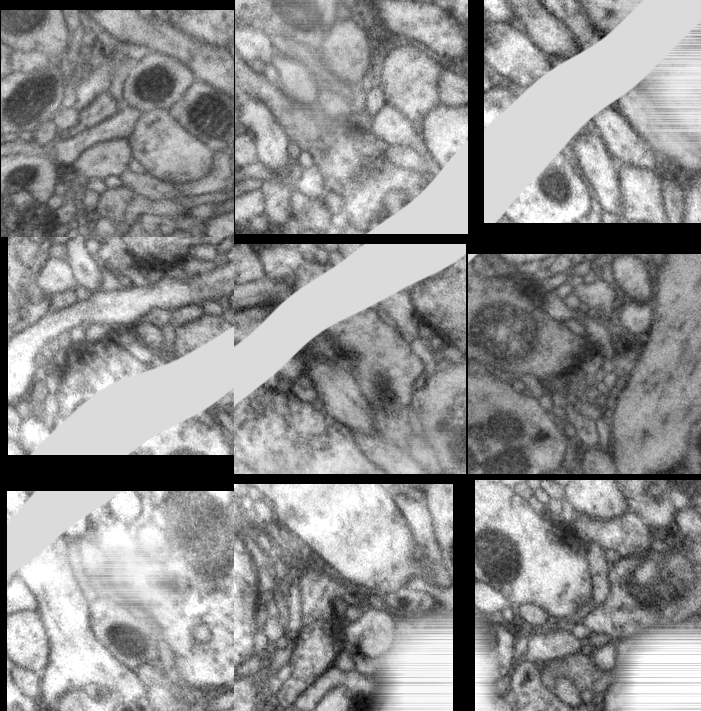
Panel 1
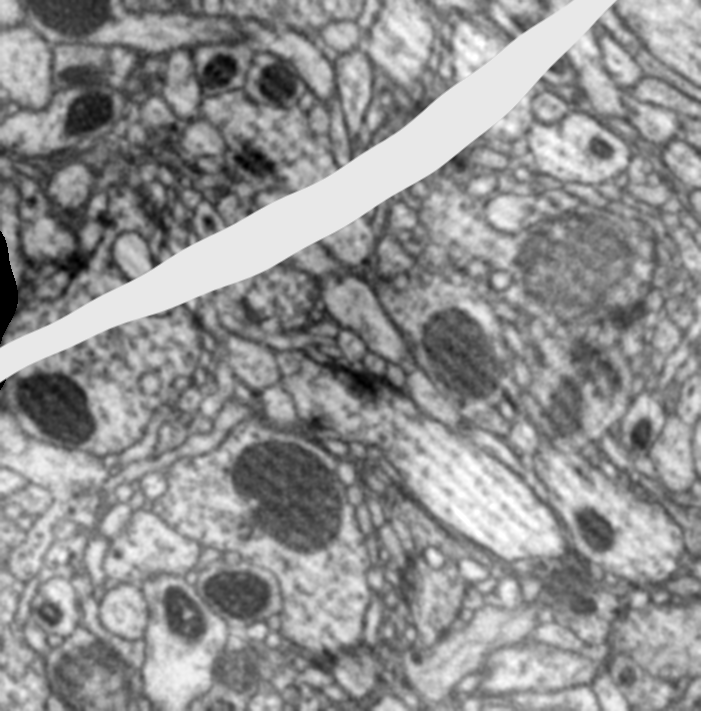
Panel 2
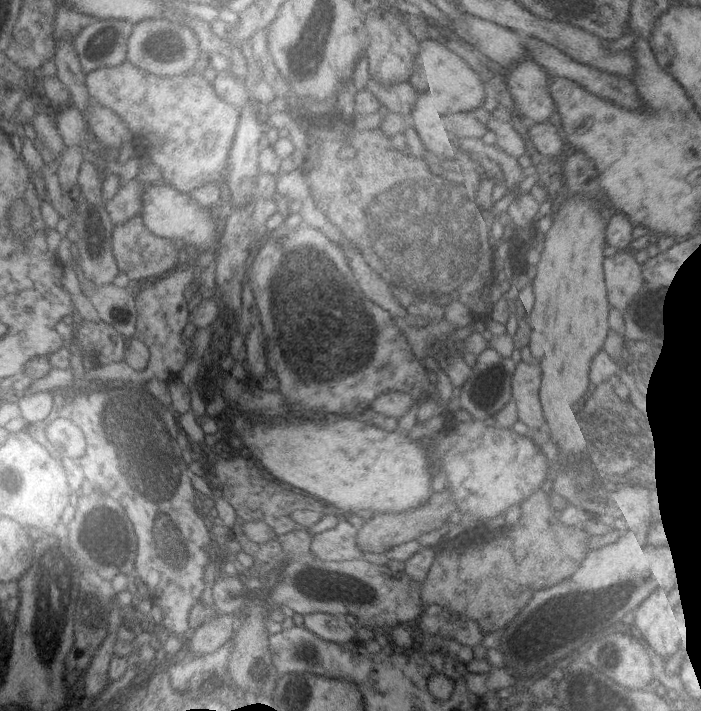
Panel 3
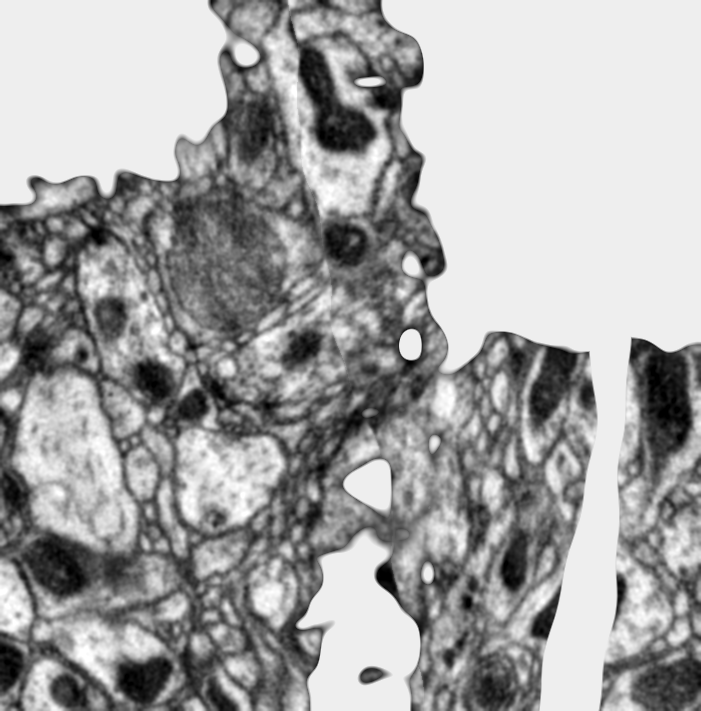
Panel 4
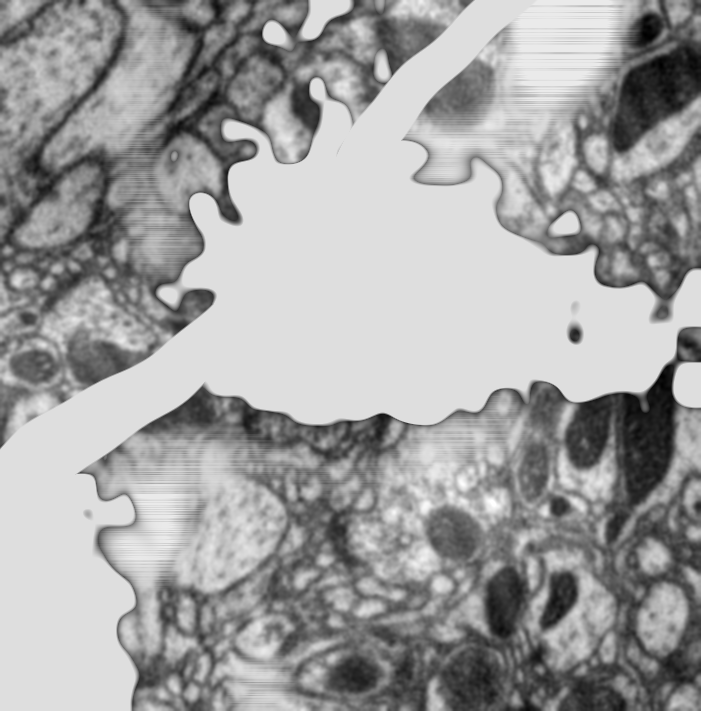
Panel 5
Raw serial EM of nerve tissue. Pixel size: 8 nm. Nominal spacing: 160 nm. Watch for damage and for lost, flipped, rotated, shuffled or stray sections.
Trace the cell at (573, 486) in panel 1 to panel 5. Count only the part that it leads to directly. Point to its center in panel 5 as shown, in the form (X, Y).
(145, 450)

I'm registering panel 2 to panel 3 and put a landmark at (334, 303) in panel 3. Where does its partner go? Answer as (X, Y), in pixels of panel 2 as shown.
(478, 348)

